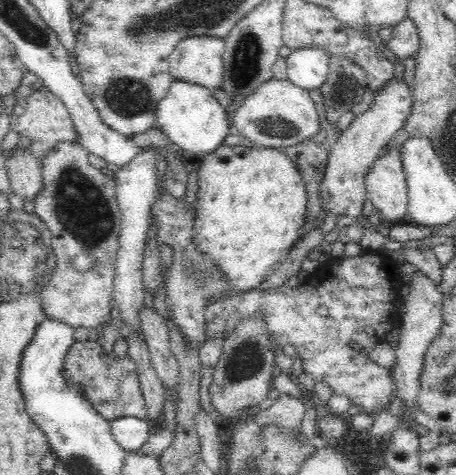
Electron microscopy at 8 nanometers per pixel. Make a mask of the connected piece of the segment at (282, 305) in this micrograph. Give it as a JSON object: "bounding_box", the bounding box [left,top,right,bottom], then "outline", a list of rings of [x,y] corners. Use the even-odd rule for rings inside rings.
{"bounding_box":[204,250,403,415],"outline":[[[366,250],[356,256],[348,256],[348,258],[344,256],[332,258],[324,264],[320,264],[314,271],[314,273],[316,273],[316,278],[312,278],[312,282],[308,282],[308,285],[306,285],[306,282],[303,282],[303,284],[298,285],[296,288],[289,288],[284,284],[276,289],[252,289],[245,293],[240,292],[237,295],[232,295],[224,300],[224,302],[215,302],[212,306],[208,306],[204,318],[204,335],[206,335],[206,340],[204,340],[204,342],[208,339],[217,339],[218,337],[222,337],[222,340],[225,340],[225,338],[228,337],[229,332],[232,331],[242,319],[247,319],[248,317],[262,317],[262,319],[264,319],[264,325],[266,325],[266,333],[268,333],[268,339],[270,339],[270,347],[272,347],[272,349],[279,351],[283,346],[286,346],[286,344],[290,344],[290,346],[296,350],[297,356],[301,359],[303,372],[310,374],[315,384],[319,382],[325,383],[325,385],[331,389],[332,394],[345,396],[349,400],[350,405],[360,407],[360,413],[373,415],[378,411],[383,411],[388,408],[390,402],[395,398],[395,386],[393,383],[393,375],[391,373],[392,369],[384,368],[383,366],[372,362],[368,358],[368,353],[370,349],[373,349],[377,344],[382,343],[386,339],[386,336],[388,336],[390,330],[399,323],[400,313],[397,310],[397,301],[400,299],[398,290],[403,285],[401,279],[402,271],[401,266],[398,265],[390,255],[383,254],[381,251]],[[348,342],[358,342],[359,348],[361,349],[351,349]]]}

